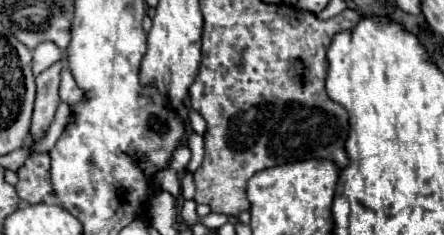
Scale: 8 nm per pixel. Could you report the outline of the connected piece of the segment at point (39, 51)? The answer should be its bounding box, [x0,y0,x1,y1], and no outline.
[32,42,62,76]

